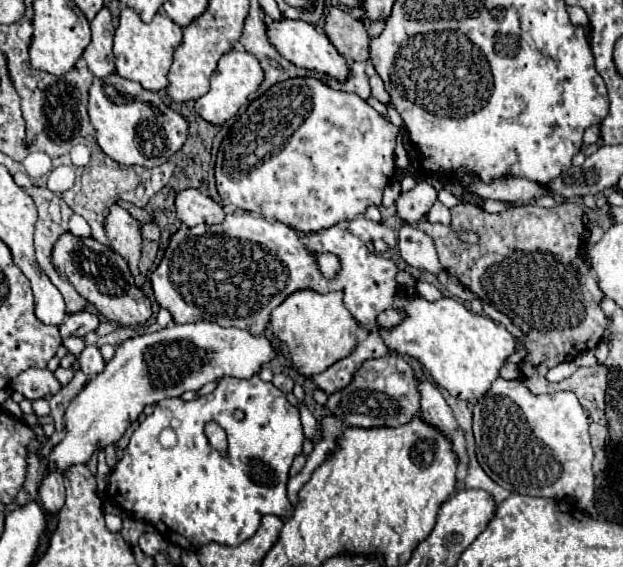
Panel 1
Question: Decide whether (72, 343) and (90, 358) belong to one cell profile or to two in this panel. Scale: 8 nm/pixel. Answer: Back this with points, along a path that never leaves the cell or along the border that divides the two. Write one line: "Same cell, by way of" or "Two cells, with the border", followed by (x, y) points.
Two cells, with the border (76, 363), (78, 362), (78, 358), (80, 358), (80, 354), (82, 354), (82, 350), (84, 350), (86, 346)

